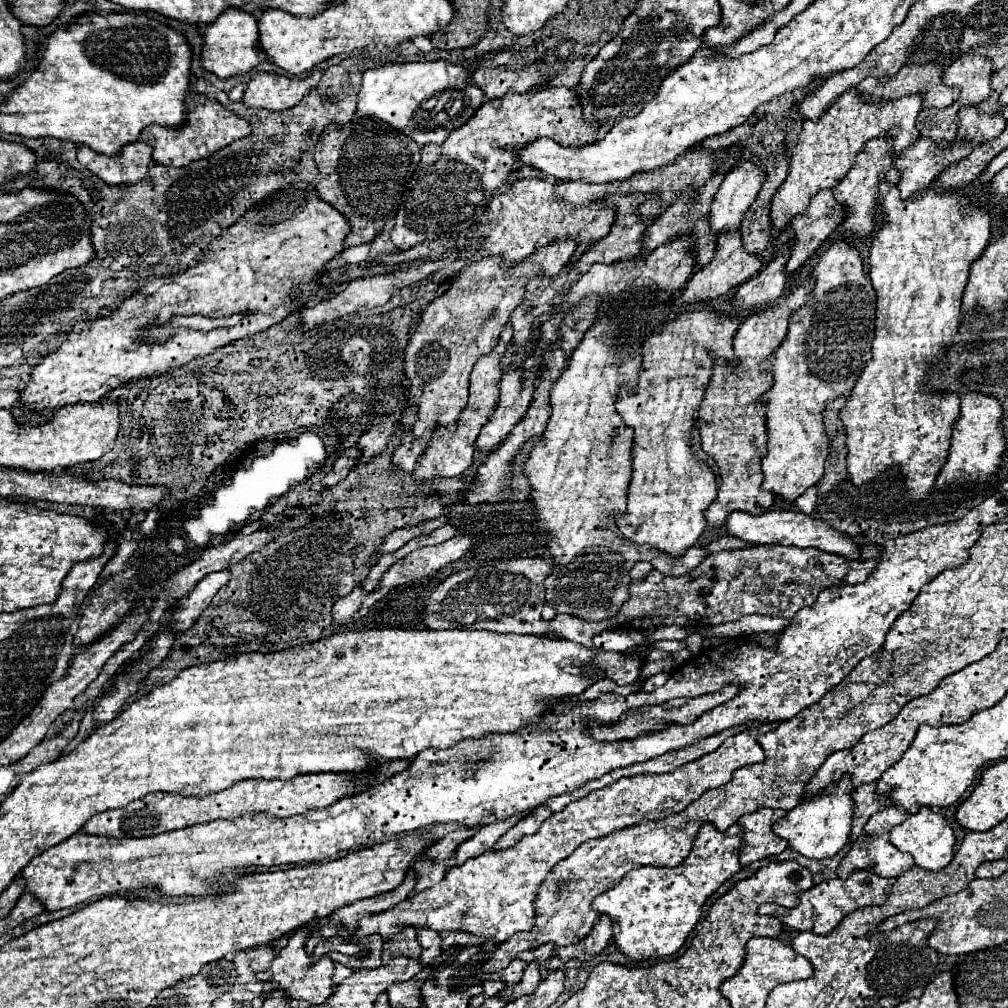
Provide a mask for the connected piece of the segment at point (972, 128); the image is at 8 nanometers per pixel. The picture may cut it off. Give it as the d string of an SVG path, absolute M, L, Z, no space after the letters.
M966 106L960 110L960 128L954 140L972 140L982 144L996 138L1004 130L1004 124L1006 120L1002 114L986 114L976 106Z

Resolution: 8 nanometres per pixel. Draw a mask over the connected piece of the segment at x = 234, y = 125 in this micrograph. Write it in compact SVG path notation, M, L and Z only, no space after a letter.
M190 92L185 103L191 101L194 102L186 108L188 120L182 126L178 126L178 128L162 128L162 126L150 124L150 126L146 126L142 130L140 140L154 148L154 154L152 154L154 162L164 164L164 166L186 166L186 164L190 164L194 160L200 160L200 158L206 158L206 156L214 154L218 148L224 148L224 146L232 144L234 140L244 138L244 136L250 134L250 130L252 130L250 124L244 118L230 112L218 100L210 100L204 94Z

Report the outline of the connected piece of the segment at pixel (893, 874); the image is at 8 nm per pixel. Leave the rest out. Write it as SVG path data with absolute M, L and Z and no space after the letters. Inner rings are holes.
M888 806L880 812L876 812L868 824L862 830L862 836L858 836L858 840L852 844L850 852L842 858L840 866L838 866L838 878L846 880L854 870L870 870L874 866L878 866L878 876L884 878L898 878L900 874L904 874L906 870L910 870L914 866L914 858L910 854L900 852L896 846L892 846L890 842L890 828L896 824L902 824L906 820L906 812L898 806Z

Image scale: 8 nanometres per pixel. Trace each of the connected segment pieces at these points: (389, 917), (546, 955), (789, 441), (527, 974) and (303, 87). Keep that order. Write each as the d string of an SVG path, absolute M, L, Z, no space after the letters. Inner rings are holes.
M760 724L756 728L744 730L728 738L712 754L688 762L672 772L620 778L602 790L590 792L588 796L570 802L562 812L546 818L536 834L522 838L522 842L518 842L514 848L500 852L490 850L470 858L462 866L446 870L442 882L434 884L432 888L406 898L386 912L362 918L356 938L362 940L372 934L380 934L384 942L390 942L398 932L414 926L430 928L434 932L464 930L478 938L488 938L494 944L502 944L510 936L530 930L534 926L534 896L538 894L544 876L550 872L550 868L554 868L554 864L568 858L586 840L610 836L612 832L640 824L642 820L660 820L670 814L678 814L688 804L698 800L706 790L730 782L736 768L762 762L764 750L756 738L758 734L768 732L772 726L774 724Z
M552 943L544 944L539 946L530 952L524 952L520 954L522 960L526 962L538 962L539 965L544 965L544 963L555 955L555 945Z
M836 240L836 242L832 242L830 248L826 248L826 250L820 254L818 262L814 264L812 276L814 276L814 282L816 282L816 286L814 286L814 290L812 290L812 298L810 298L802 308L798 308L798 310L790 316L786 338L782 340L780 348L770 356L770 360L766 360L766 366L772 368L772 372L774 372L774 384L772 384L772 388L764 394L764 398L768 400L768 412L766 412L766 424L768 424L768 456L766 456L766 460L762 462L762 470L764 470L764 484L762 484L762 488L774 492L774 494L778 494L778 496L782 496L782 498L788 500L788 502L794 502L794 500L796 500L800 494L804 494L810 486L814 486L814 484L818 484L818 482L822 480L822 476L824 476L824 462L826 462L826 456L828 456L828 442L830 442L828 436L826 436L826 432L824 432L822 412L824 412L824 408L826 408L826 404L828 404L830 400L834 400L834 398L838 398L838 396L850 394L850 390L854 388L854 382L856 382L858 376L862 374L862 368L866 366L866 362L868 362L870 356L872 356L872 340L874 340L876 292L874 292L874 288L872 288L872 284L870 284L870 278L866 276L866 272L864 272L864 268L862 268L862 260L860 260L860 256L858 256L858 250L856 250L854 246L850 246L846 240Z
M528 964L526 970L524 970L524 974L522 974L522 980L520 980L516 986L512 986L512 988L504 988L504 990L498 994L498 998L508 1000L506 996L510 996L510 1000L514 1000L514 998L520 998L520 996L524 996L524 994L530 994L530 992L534 992L534 990L538 988L540 980L542 980L542 978L540 978L538 964Z
M316 70L308 78L296 80L280 74L254 74L242 96L246 106L266 108L266 110L288 110L296 106L318 82L322 74Z

